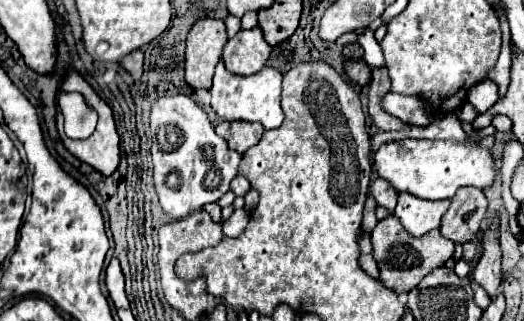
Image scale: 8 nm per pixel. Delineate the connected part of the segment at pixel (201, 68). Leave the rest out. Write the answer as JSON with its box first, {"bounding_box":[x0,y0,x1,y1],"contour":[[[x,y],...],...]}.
{"bounding_box":[186,18,226,88],"contour":[[[200,18],[186,36],[186,82],[194,88],[210,88],[214,66],[226,44],[222,20]]]}

